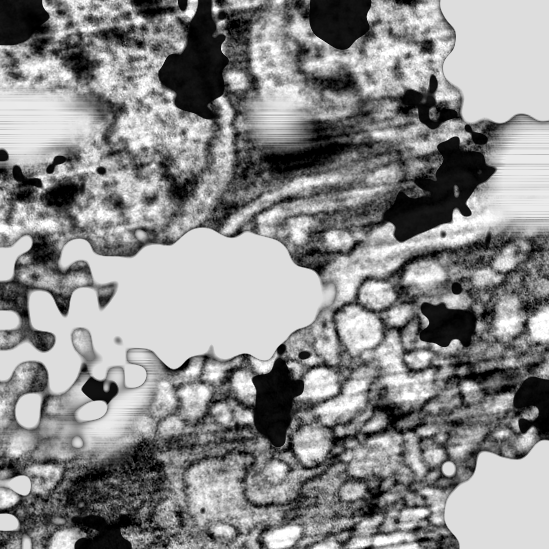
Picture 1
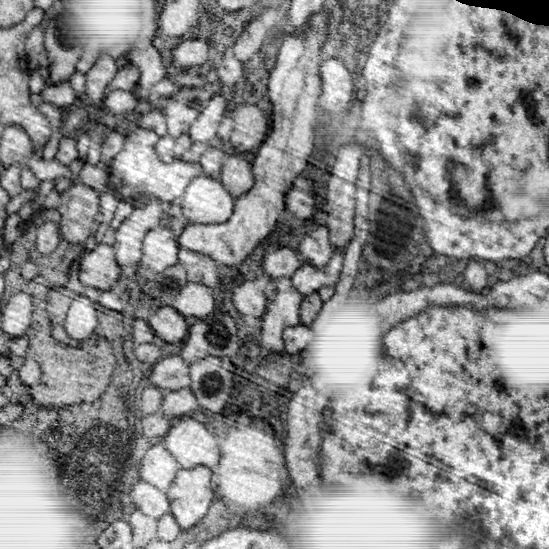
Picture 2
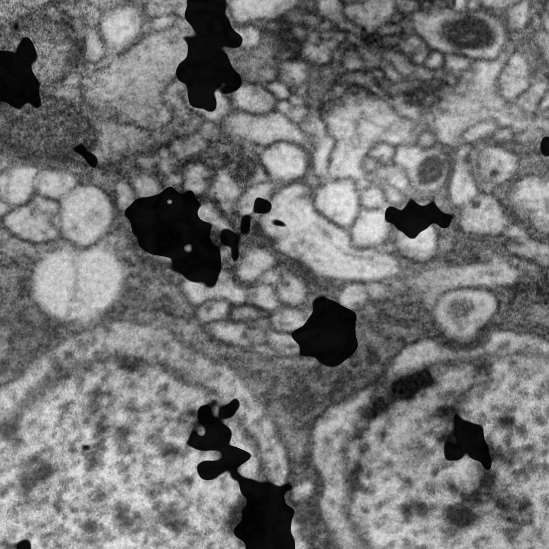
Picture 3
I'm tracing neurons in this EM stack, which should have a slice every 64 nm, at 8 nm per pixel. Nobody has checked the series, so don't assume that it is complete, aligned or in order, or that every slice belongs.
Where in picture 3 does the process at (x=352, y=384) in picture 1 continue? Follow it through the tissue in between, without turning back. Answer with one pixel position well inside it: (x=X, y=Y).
(x=239, y=127)

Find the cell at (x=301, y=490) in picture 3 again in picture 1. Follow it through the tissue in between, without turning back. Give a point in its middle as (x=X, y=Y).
(x=237, y=81)

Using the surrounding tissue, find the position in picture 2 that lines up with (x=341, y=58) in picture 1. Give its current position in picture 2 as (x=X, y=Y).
(x=474, y=168)

